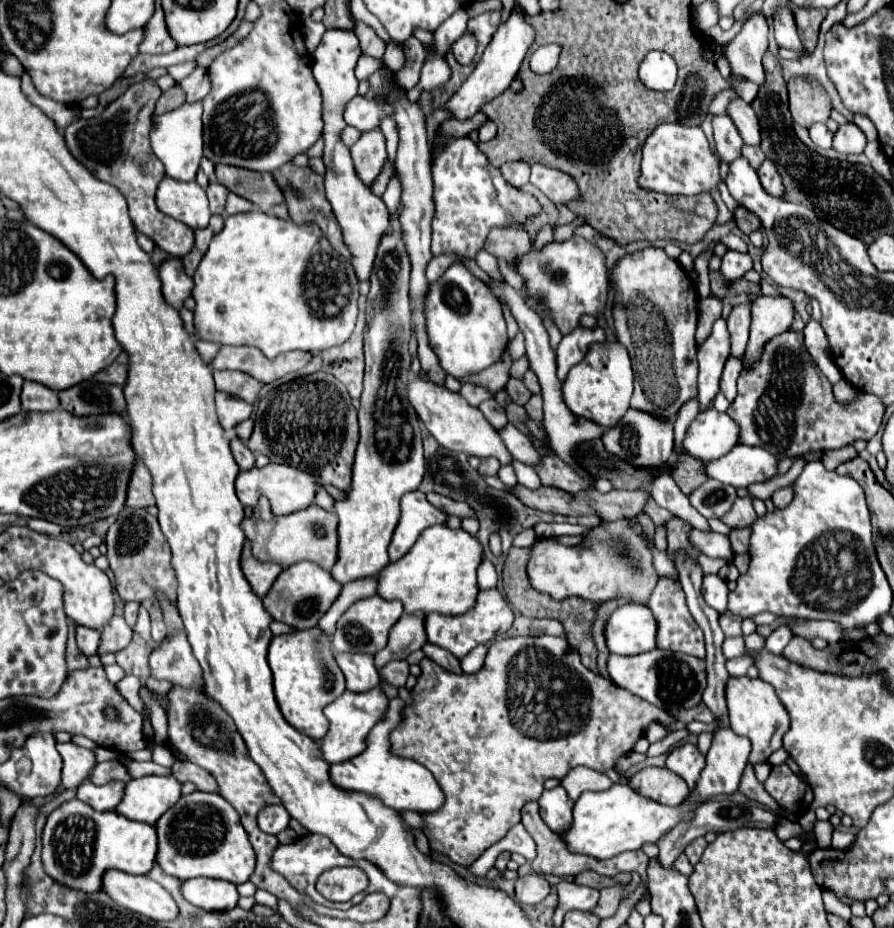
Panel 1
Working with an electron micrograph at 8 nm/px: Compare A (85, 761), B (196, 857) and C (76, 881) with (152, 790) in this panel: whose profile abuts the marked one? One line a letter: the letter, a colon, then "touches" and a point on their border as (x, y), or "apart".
A: apart
B: touches (167, 810)
C: touches (133, 820)

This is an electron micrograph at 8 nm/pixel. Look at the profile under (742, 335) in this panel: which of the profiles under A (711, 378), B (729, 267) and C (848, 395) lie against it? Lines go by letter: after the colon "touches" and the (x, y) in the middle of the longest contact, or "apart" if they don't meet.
A: touches (729, 337)
B: apart
C: apart

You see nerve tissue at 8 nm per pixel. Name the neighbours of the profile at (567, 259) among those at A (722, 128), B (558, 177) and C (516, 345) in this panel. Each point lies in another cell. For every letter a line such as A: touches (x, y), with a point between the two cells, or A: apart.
A: apart
B: apart
C: apart

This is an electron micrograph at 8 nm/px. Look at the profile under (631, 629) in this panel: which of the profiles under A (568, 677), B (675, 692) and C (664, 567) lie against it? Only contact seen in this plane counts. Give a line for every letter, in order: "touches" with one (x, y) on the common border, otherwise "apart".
A: apart
B: touches (633, 654)
C: apart

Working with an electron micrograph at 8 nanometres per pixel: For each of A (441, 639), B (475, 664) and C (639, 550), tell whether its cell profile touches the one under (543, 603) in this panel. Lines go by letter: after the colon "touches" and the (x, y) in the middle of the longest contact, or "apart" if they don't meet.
A: touches (507, 602)
B: apart
C: touches (532, 585)

